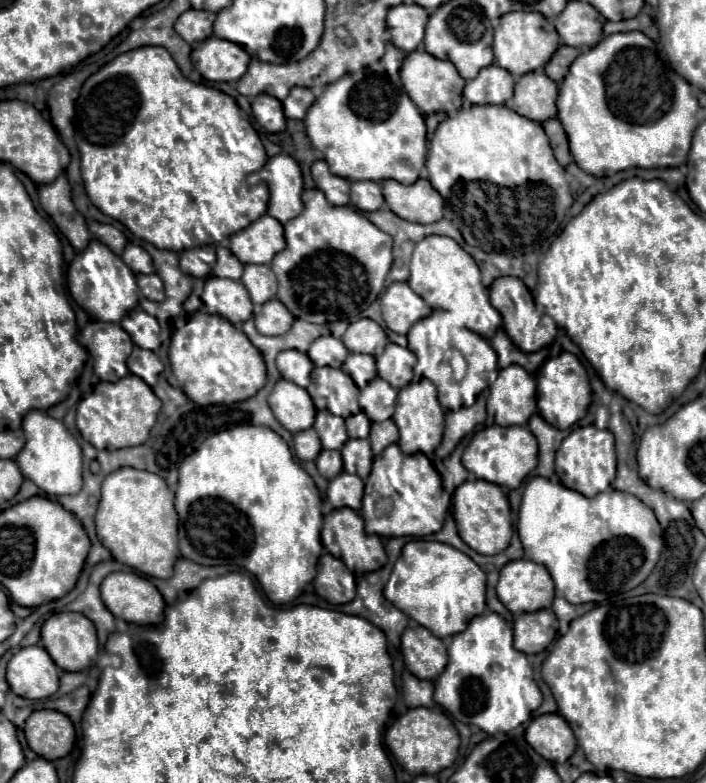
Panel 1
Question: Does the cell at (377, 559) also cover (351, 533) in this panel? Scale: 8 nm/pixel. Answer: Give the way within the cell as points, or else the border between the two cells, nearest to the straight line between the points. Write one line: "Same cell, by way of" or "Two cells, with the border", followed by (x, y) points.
Same cell, by way of (373, 563)

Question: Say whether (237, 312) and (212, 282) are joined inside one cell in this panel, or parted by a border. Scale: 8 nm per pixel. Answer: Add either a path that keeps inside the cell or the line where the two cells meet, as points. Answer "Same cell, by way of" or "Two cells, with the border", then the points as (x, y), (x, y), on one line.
Same cell, by way of (234, 309), (230, 295)

